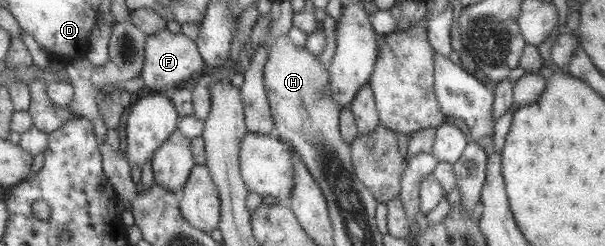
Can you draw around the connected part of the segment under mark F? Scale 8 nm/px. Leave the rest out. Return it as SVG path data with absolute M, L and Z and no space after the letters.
M166 29L157 35L150 35L148 41L148 60L144 74L146 85L161 92L170 90L181 81L188 81L202 73L205 58L200 45L185 33L175 33Z

